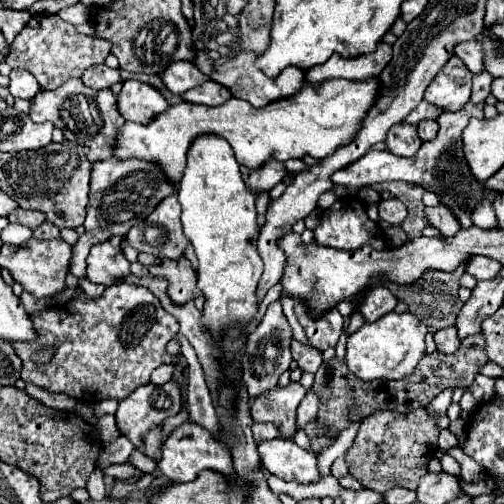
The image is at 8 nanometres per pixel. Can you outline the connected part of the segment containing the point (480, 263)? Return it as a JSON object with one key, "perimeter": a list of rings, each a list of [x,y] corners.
{"perimeter":[[[473,257],[473,261],[469,261],[465,271],[471,273],[477,281],[485,281],[485,279],[497,277],[497,273],[501,271],[501,265],[487,257]]]}

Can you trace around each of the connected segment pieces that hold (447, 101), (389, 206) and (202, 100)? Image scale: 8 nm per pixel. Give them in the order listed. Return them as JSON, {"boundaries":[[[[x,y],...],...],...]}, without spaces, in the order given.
{"boundaries":[[[[451,57],[447,65],[437,73],[433,83],[425,89],[423,99],[443,111],[461,109],[471,95],[471,73],[465,69],[459,57]]],[[[385,199],[379,201],[379,219],[391,223],[391,225],[401,225],[407,217],[407,209],[399,199]]],[[[207,81],[205,85],[199,85],[195,89],[189,89],[189,93],[183,93],[181,99],[187,101],[187,103],[215,107],[215,105],[221,105],[227,99],[231,99],[231,93],[223,85],[217,85],[213,81]]]]}

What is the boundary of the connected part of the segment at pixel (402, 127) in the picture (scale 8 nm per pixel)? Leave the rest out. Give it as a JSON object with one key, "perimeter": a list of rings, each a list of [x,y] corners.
{"perimeter":[[[407,123],[393,125],[387,133],[385,143],[387,143],[389,153],[401,155],[401,157],[413,157],[417,153],[417,149],[421,147],[421,141],[417,137],[417,127],[407,125]]]}

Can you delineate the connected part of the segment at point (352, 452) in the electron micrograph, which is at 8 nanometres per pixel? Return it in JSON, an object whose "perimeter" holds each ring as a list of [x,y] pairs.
{"perimeter":[[[425,409],[413,413],[381,411],[363,419],[353,447],[345,453],[349,473],[365,487],[377,493],[385,493],[391,487],[417,489],[419,479],[427,473],[427,463],[437,453],[439,429]]]}

